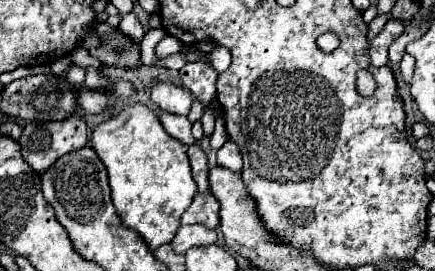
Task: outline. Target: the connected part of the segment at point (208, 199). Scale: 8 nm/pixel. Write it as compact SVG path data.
M211 193L195 195L189 209L183 213L181 225L193 225L193 223L205 225L209 229L215 229L219 225L219 205Z

